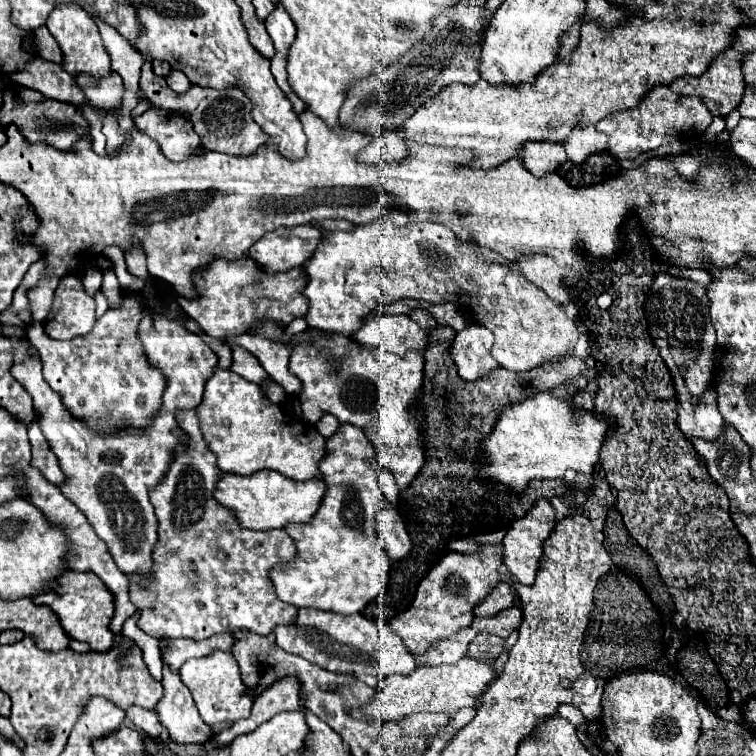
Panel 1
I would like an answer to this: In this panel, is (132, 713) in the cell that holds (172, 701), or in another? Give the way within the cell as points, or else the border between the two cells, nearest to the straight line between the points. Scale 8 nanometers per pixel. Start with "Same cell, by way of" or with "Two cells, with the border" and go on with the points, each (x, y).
Two cells, with the border (155, 709), (156, 713), (158, 714), (159, 720), (161, 721), (161, 724), (166, 728), (167, 736), (169, 738)

